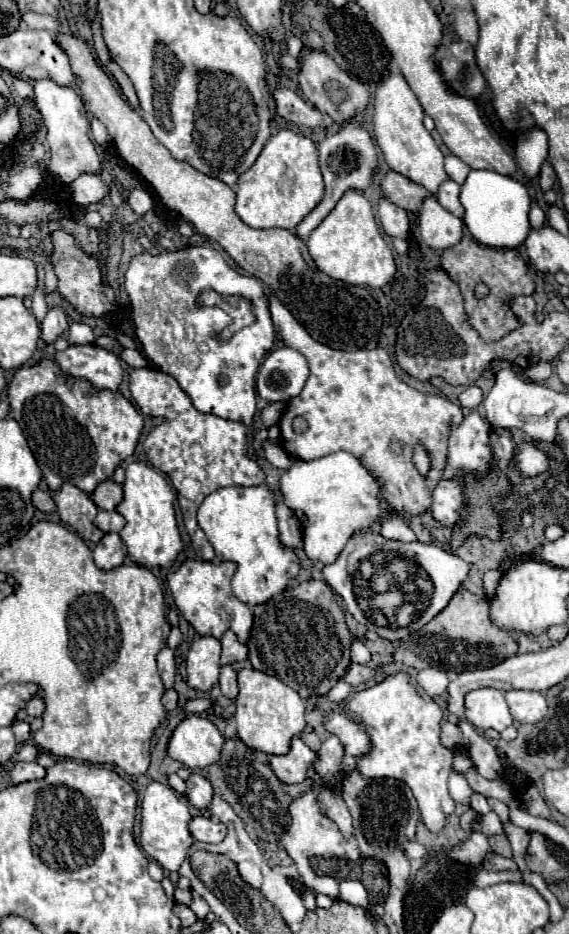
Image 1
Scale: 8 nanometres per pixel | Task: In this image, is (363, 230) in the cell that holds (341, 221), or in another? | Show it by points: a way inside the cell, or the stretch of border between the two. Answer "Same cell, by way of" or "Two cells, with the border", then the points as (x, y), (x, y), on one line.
Same cell, by way of (352, 226)

